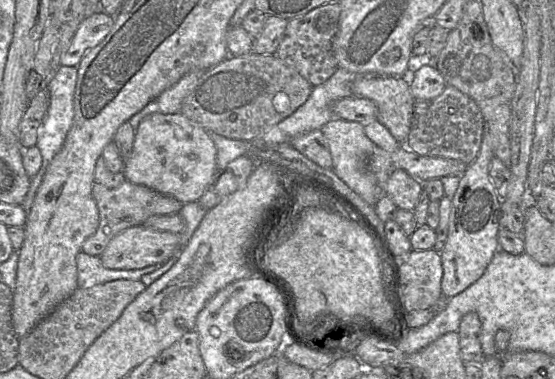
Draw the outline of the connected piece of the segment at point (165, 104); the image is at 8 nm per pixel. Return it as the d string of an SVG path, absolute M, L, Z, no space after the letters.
M194 71L183 76L177 83L161 93L156 99L136 113L128 122L135 129L140 122L153 113L177 114L181 111L183 100L195 88L203 71Z

